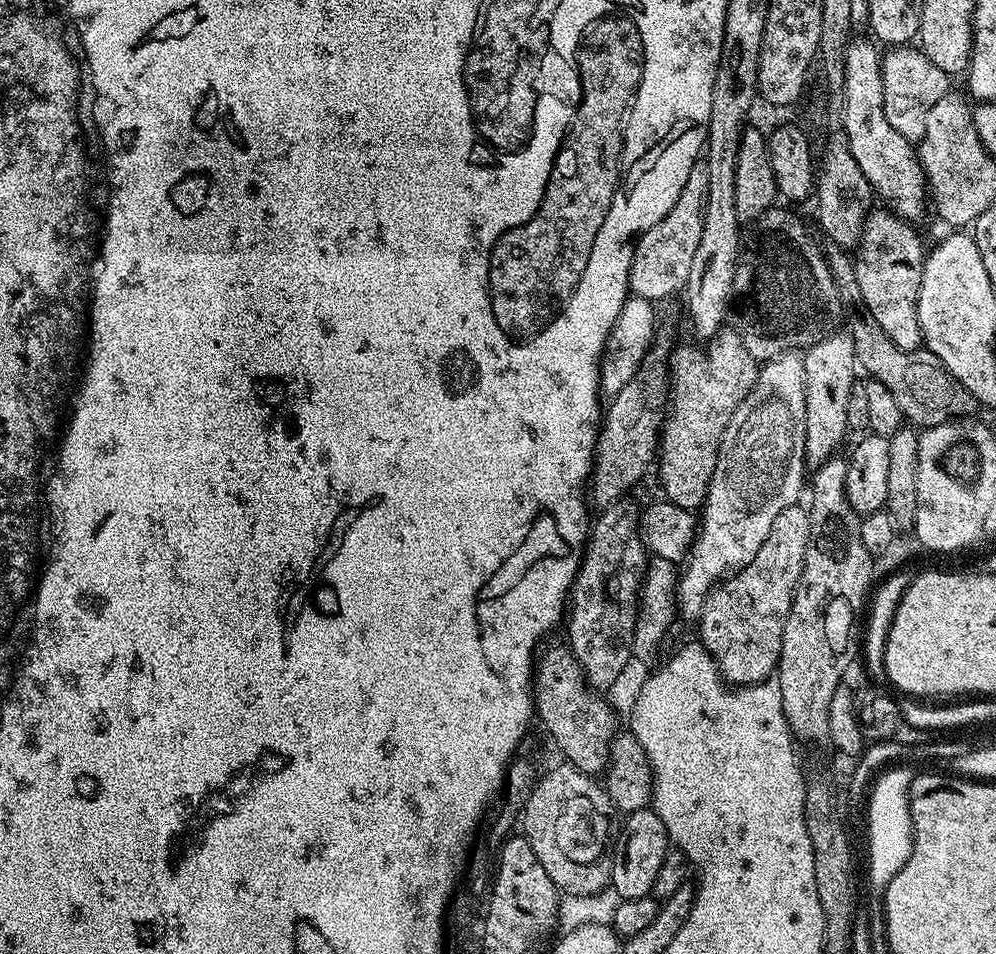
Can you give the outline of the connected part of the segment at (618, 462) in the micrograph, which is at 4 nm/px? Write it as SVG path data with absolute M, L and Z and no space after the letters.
M649 351L647 362L640 365L634 378L630 378L616 396L611 397L609 404L612 405L609 408L607 405L603 413L590 473L590 500L593 505L607 506L625 499L626 494L631 493L628 491L643 478L648 463L657 459L666 405L670 400L670 372L667 367L656 365L666 360L666 356L656 351Z

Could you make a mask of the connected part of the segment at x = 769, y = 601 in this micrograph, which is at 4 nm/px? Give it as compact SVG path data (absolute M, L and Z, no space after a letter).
M794 503L782 510L782 514L774 518L774 526L758 554L754 554L745 568L717 584L704 603L698 621L699 643L711 652L721 673L733 685L758 684L777 671L782 630L786 630L786 618L804 569L808 545L808 508L800 507L799 503Z

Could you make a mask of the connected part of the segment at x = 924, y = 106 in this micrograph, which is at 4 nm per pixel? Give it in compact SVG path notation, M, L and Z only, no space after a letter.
M896 46L887 52L883 55L880 70L886 122L890 122L890 126L902 134L902 138L919 142L926 134L926 120L930 118L930 110L950 90L950 77L946 70L934 66L934 62L930 62L930 58L926 58L926 54L917 47Z

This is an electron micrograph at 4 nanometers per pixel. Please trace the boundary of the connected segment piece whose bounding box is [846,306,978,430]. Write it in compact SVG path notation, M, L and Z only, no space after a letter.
M857 306L850 309L846 328L854 342L857 365L863 371L865 368L871 379L882 382L882 386L890 390L905 421L911 422L917 429L950 424L961 418L971 417L968 415L977 411L975 398L966 390L966 386L962 386L962 382L958 382L958 378L954 378L954 374L950 374L950 370L946 370L938 354L928 351L924 346L909 352L894 346L886 330L882 330L882 326L874 322L874 314L870 314L868 308Z

